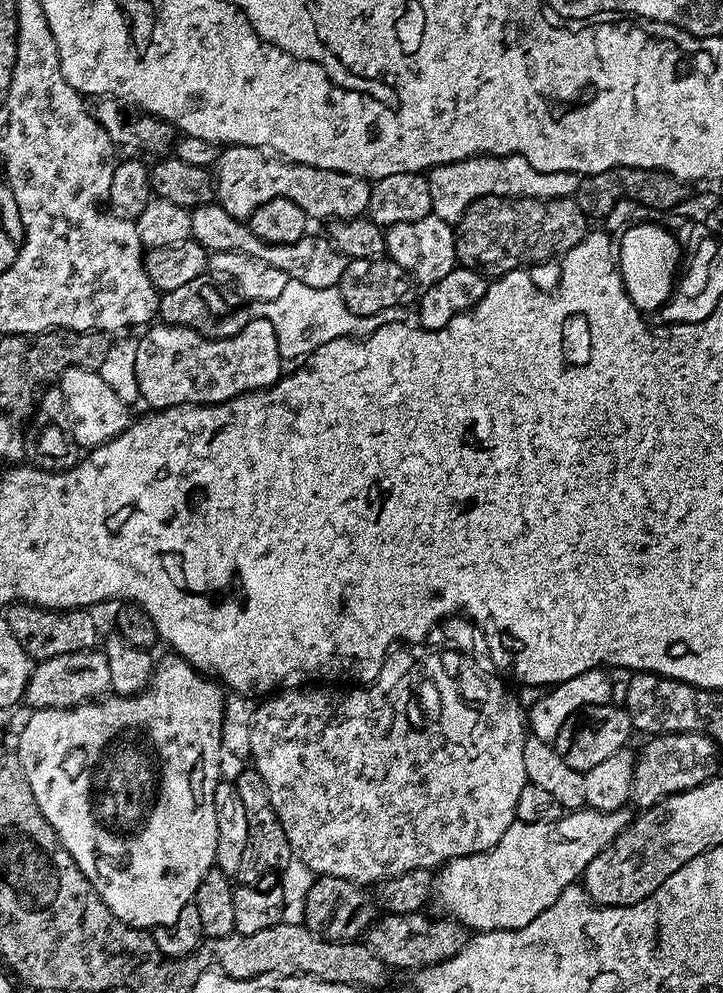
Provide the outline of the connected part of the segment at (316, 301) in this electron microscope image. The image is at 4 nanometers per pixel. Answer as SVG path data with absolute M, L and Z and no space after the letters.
M289 280L282 294L278 294L278 298L270 298L270 302L259 304L258 311L259 319L274 326L280 358L284 362L296 360L299 356L307 358L318 350L318 346L326 346L326 342L334 342L338 338L363 338L387 324L405 323L400 317L400 307L369 316L354 314L354 310L346 306L339 287L306 286L306 282L297 280Z

